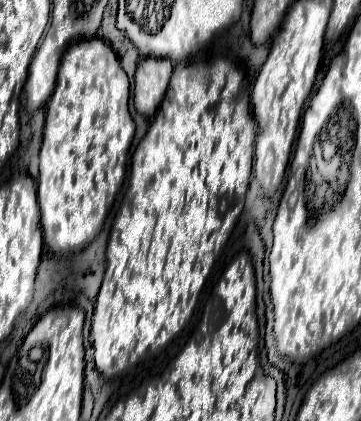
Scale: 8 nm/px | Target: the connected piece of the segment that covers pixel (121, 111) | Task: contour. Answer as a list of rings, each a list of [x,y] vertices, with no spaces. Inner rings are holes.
[[[94,37],[78,41],[68,47],[60,63],[54,99],[50,99],[46,111],[38,177],[38,203],[42,211],[44,241],[55,254],[64,255],[70,251],[81,251],[86,245],[90,245],[100,233],[108,209],[116,199],[116,193],[124,185],[128,151],[136,131],[136,123],[128,111],[128,99],[130,99],[128,75],[120,67],[118,55],[106,41]]]

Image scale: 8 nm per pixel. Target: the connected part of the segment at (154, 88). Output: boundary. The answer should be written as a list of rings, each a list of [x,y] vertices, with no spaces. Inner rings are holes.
[[[146,57],[140,61],[136,69],[136,91],[134,91],[134,107],[138,113],[146,117],[152,117],[156,113],[168,89],[170,75],[172,75],[170,59]]]

